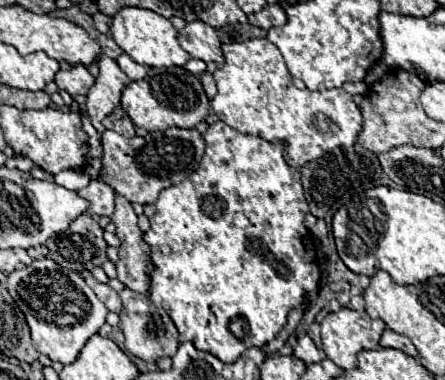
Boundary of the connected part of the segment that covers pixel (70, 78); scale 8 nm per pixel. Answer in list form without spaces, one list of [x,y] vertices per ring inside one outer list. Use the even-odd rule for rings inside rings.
[[[76,65],[70,71],[58,71],[56,73],[56,85],[62,91],[68,91],[72,97],[86,95],[88,89],[94,85],[94,77],[84,65]]]

